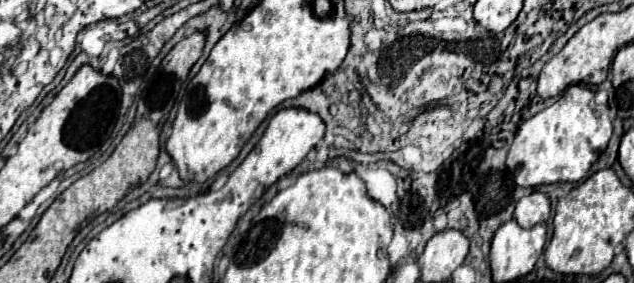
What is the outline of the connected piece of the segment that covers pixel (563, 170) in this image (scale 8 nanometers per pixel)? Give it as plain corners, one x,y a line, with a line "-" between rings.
571,85
551,107
523,121
507,155
507,169
519,187
549,183
577,183
587,177
591,165
605,151
613,135
609,107
595,101
595,93
585,85

